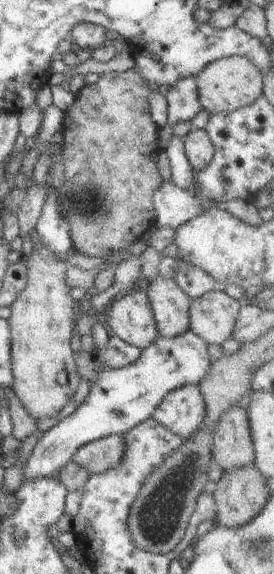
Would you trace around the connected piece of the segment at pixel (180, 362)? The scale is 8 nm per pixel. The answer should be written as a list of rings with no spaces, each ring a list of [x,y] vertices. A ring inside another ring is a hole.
[[[189,329],[177,337],[159,336],[142,350],[137,361],[127,367],[101,371],[77,409],[46,431],[35,444],[23,465],[22,481],[43,477],[53,479],[83,445],[110,435],[124,435],[135,425],[151,418],[167,393],[183,385],[198,386],[212,366],[207,347],[208,343]]]

